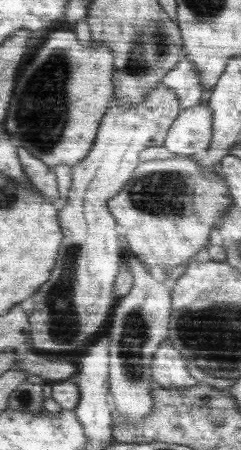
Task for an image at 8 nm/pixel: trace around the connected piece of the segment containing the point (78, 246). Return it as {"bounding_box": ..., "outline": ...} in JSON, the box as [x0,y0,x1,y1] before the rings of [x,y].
{"bounding_box":[31,82,181,359],"outline":[[[162,82],[149,91],[145,100],[135,107],[113,107],[105,115],[101,135],[97,135],[97,147],[85,163],[71,166],[72,184],[64,202],[60,203],[60,227],[64,241],[59,258],[55,262],[49,283],[33,295],[33,319],[31,319],[31,350],[40,355],[57,359],[63,353],[83,349],[91,339],[89,335],[101,333],[103,321],[113,311],[113,283],[119,273],[119,247],[115,219],[109,213],[108,202],[123,189],[136,167],[140,165],[139,152],[146,147],[163,145],[173,122],[181,111],[175,91],[169,91]]]}

